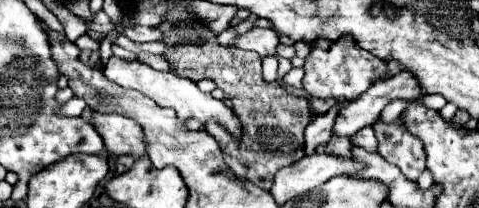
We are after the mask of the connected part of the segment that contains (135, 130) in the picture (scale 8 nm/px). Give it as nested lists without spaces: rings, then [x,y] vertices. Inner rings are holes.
[[[93,114],[93,126],[101,134],[105,148],[113,156],[147,156],[147,142],[141,126],[117,114]]]

